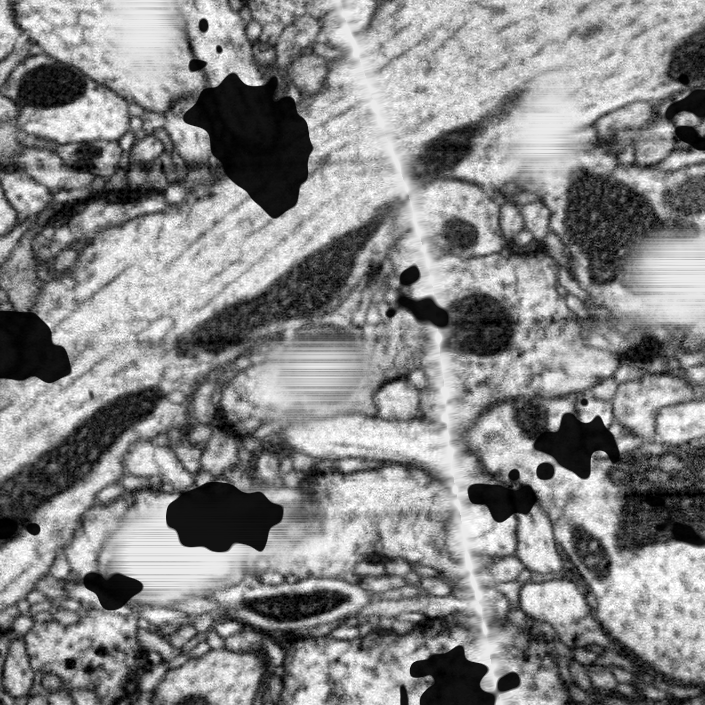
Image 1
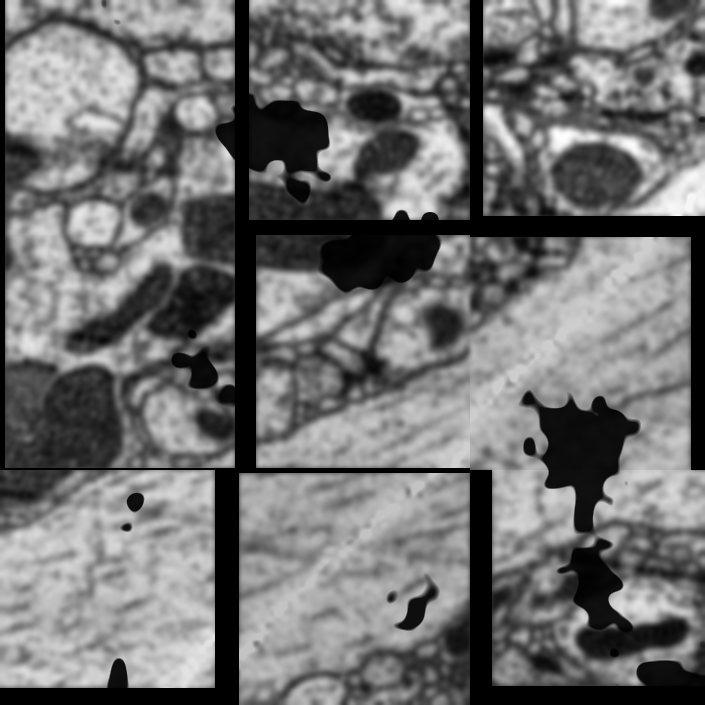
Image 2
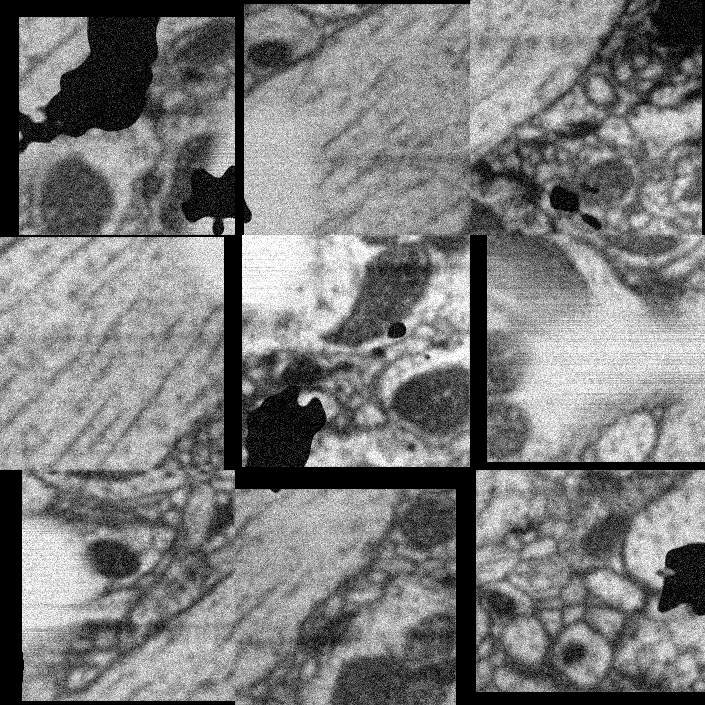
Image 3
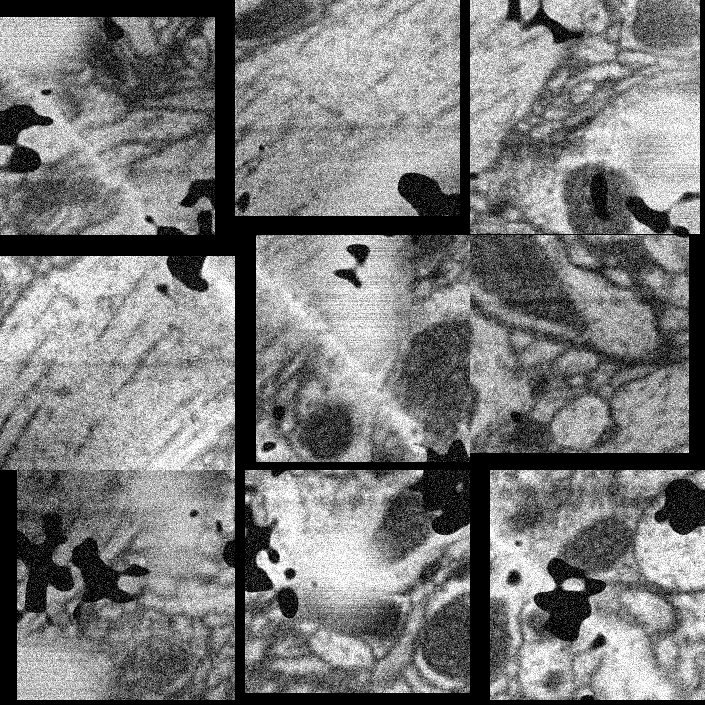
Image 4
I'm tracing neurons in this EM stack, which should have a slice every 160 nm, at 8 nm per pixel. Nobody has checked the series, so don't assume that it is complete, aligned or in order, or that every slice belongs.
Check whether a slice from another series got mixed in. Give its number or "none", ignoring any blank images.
none

